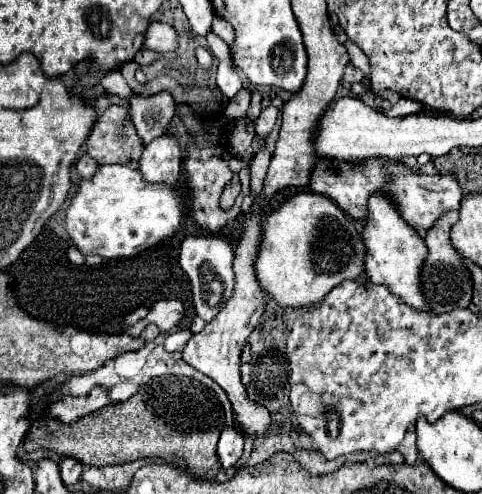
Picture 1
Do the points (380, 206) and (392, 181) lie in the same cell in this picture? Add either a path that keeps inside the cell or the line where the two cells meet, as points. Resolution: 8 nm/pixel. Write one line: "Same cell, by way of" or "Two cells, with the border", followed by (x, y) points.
Two cells, with the border (365, 222), (370, 197), (373, 194), (382, 194), (396, 206), (400, 217), (418, 235), (423, 236)

